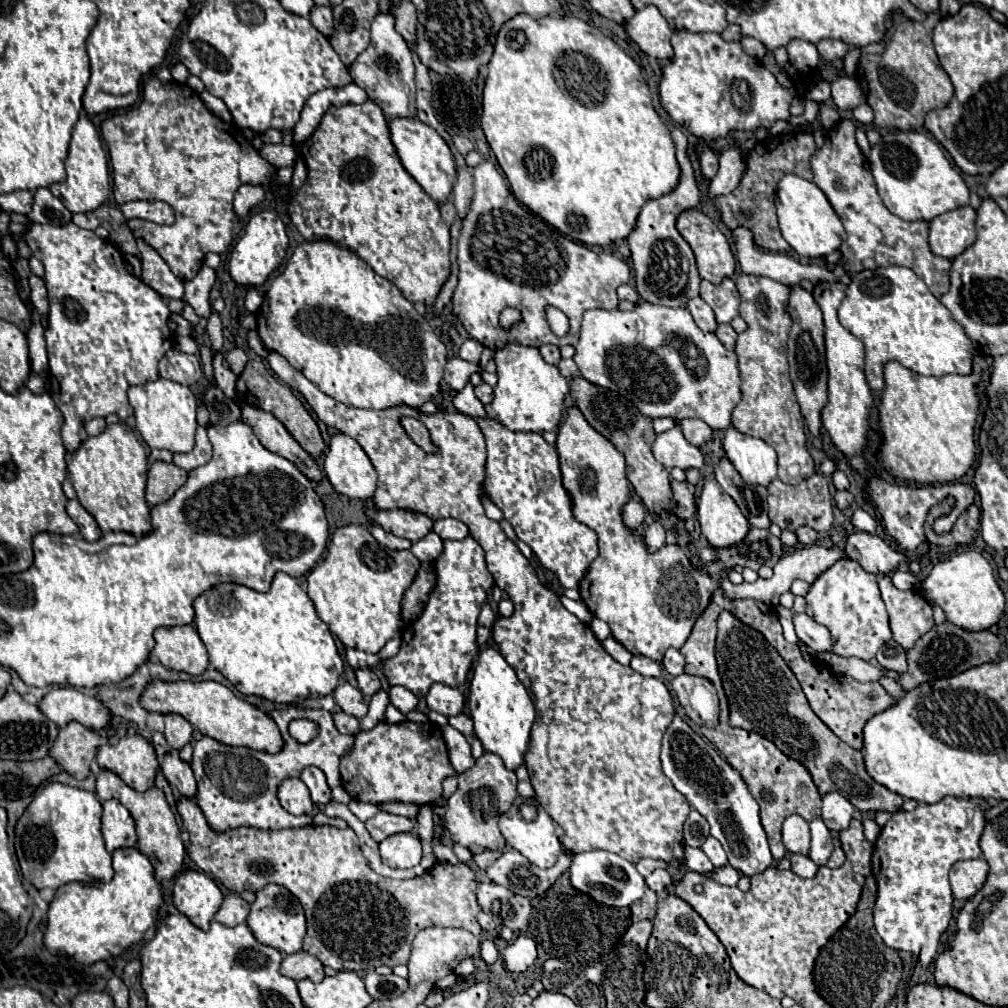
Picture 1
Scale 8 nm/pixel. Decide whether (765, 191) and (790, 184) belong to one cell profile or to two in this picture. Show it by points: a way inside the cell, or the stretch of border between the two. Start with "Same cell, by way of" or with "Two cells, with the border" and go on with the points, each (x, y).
Two cells, with the border (788, 242), (784, 240), (780, 232), (779, 220), (777, 219), (775, 201), (778, 182), (786, 174), (797, 174), (802, 178), (812, 180)

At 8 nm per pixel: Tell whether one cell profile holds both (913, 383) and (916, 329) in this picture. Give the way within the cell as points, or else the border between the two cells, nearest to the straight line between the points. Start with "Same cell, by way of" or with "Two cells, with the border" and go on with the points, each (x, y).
Two cells, with the border (883, 391), (885, 386), (883, 369), (888, 362), (899, 362), (908, 370), (912, 370), (912, 372), (922, 376), (970, 375), (975, 352)

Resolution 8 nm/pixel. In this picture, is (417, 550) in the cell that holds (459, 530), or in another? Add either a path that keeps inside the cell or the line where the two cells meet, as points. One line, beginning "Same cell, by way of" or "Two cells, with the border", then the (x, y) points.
Two cells, with the border (433, 531), (436, 532), (436, 534), (438, 534), (438, 536), (440, 536), (440, 538), (442, 538), (442, 540), (444, 541)

